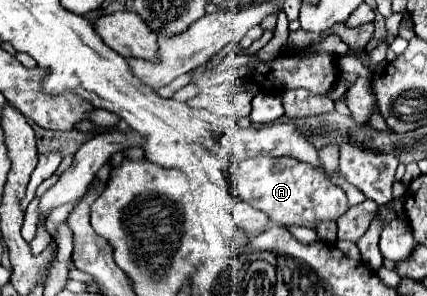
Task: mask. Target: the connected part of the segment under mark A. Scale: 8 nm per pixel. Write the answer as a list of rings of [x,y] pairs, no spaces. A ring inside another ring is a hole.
[[[257,156],[249,160],[241,160],[229,166],[229,186],[231,192],[237,194],[243,202],[261,210],[269,216],[269,220],[287,226],[307,226],[315,228],[315,224],[325,220],[337,220],[347,212],[345,194],[335,184],[329,184],[321,172],[313,172],[309,164],[301,164],[291,158],[271,158]]]

